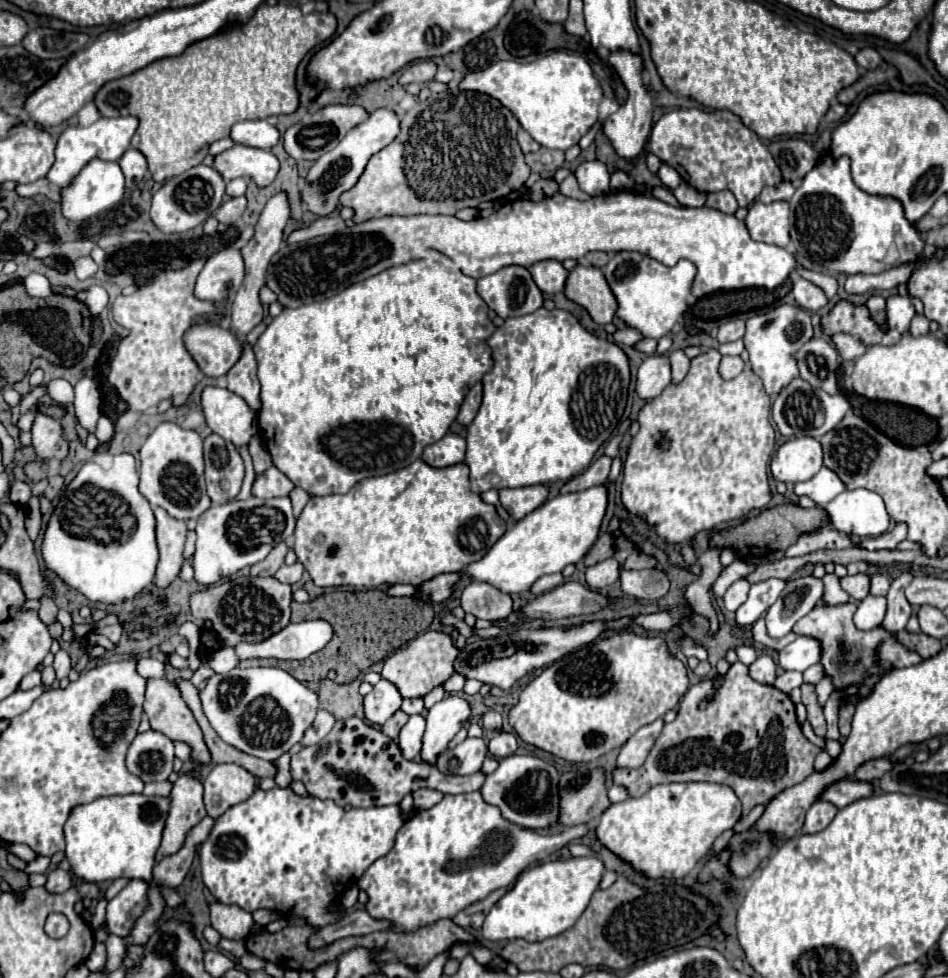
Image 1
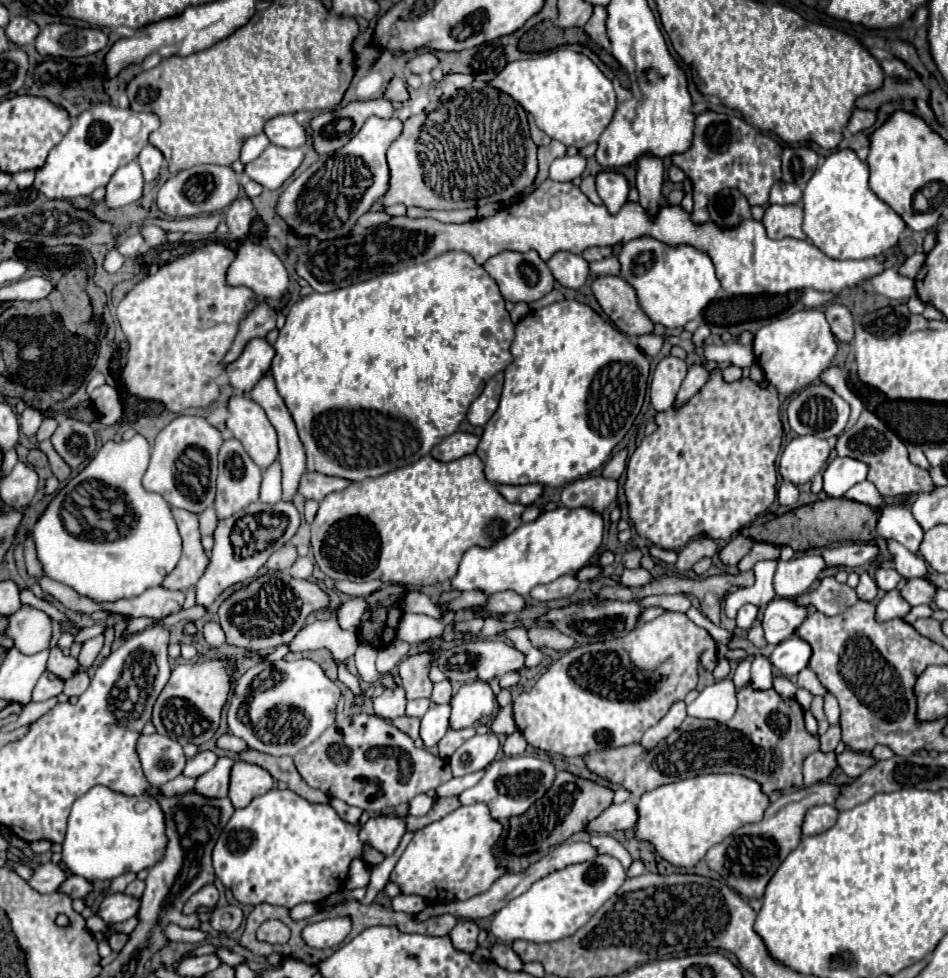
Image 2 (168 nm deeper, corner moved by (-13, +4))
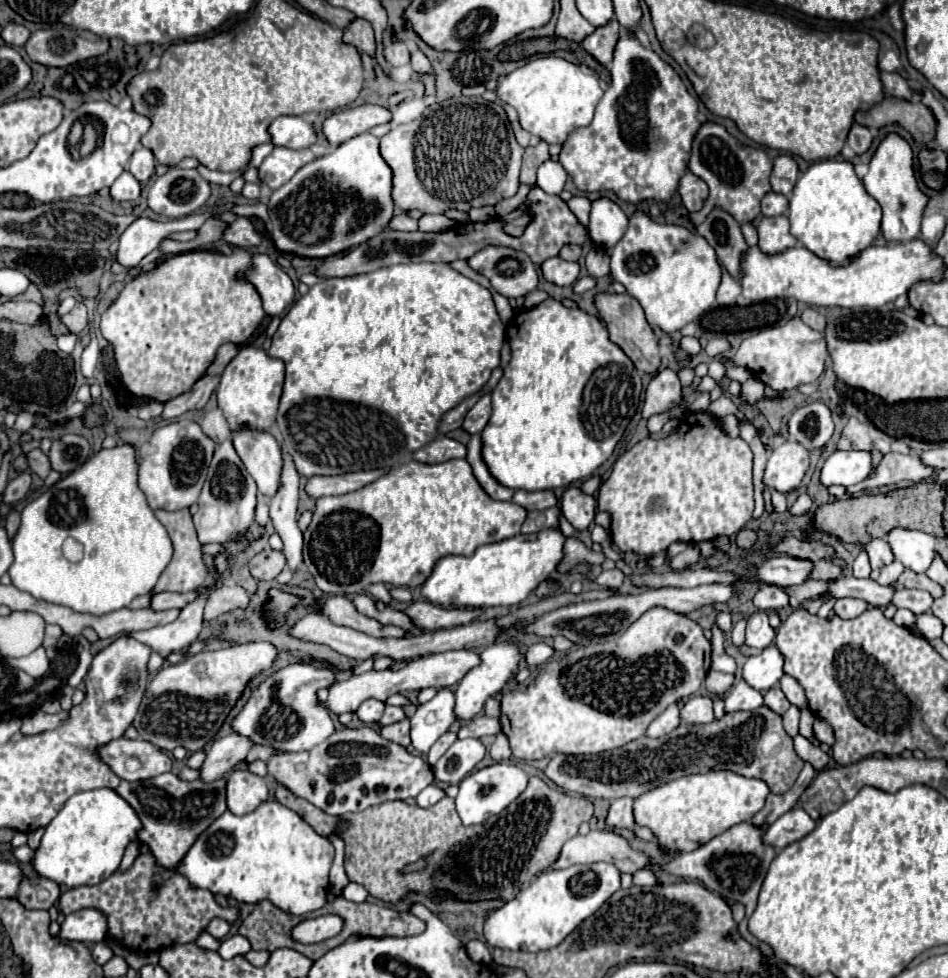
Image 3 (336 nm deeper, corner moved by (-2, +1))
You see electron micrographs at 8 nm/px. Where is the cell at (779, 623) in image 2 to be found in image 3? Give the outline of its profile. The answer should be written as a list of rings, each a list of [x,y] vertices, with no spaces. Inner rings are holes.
[[[755,611],[747,619],[745,643],[757,649],[765,649],[775,641],[775,629],[769,625],[769,615],[765,611]]]

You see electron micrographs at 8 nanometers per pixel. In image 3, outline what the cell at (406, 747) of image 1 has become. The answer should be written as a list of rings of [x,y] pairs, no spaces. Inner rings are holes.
[[[439,689],[431,701],[417,707],[411,717],[411,743],[419,753],[427,753],[457,719],[453,713],[453,701],[455,695],[449,689]]]

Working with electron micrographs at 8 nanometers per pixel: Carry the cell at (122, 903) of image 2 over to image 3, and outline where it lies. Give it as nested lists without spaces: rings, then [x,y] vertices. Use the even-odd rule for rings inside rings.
[[[81,909],[71,913],[61,923],[61,939],[81,941],[81,943],[99,943],[107,935],[107,917],[99,909]]]

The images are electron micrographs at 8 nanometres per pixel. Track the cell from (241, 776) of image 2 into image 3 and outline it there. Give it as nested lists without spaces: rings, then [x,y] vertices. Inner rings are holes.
[[[233,769],[227,777],[227,809],[235,815],[245,815],[251,813],[261,801],[269,799],[269,787],[267,781],[247,769]]]

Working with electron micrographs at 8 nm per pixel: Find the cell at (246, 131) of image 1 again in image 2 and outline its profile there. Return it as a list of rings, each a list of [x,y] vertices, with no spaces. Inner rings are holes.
[[[292,114],[268,120],[264,126],[264,134],[270,138],[272,144],[284,148],[300,148],[308,140],[306,128]]]

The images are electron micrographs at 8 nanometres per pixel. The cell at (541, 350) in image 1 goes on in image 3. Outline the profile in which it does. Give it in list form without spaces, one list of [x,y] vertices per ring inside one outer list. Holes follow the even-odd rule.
[[[557,299],[521,311],[507,335],[511,361],[493,389],[493,413],[481,433],[481,455],[489,473],[509,489],[559,489],[589,477],[615,449],[641,395],[641,375],[633,361],[609,339],[605,325],[581,309],[565,307]]]

